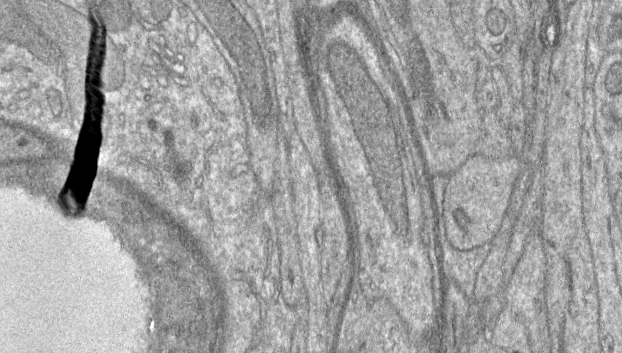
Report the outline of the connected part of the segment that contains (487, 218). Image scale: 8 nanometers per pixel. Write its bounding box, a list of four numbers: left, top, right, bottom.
[443,154,520,251]

